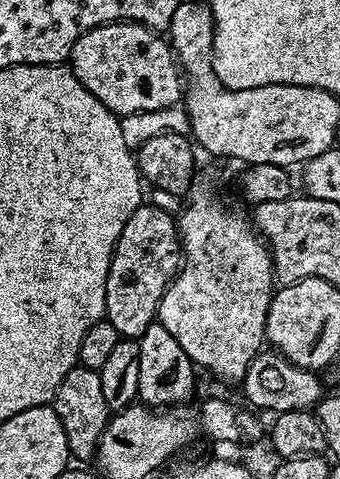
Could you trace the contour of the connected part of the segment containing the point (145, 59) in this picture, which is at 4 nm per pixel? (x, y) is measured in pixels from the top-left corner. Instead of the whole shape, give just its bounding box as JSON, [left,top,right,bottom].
[70,23,182,117]

